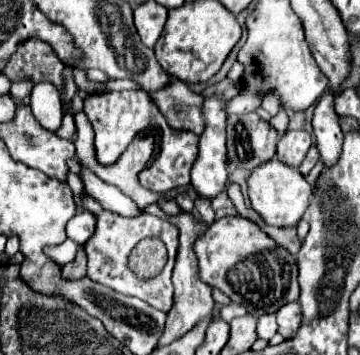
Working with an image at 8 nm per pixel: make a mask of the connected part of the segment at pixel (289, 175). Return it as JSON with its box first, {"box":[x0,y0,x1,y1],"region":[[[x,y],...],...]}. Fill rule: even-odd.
{"box":[248,157,312,227],"region":[[[276,157],[272,161],[266,161],[266,165],[260,165],[258,169],[254,169],[252,175],[248,177],[250,203],[268,225],[276,225],[276,227],[296,225],[308,207],[310,195],[312,195],[312,187],[300,175],[300,171],[296,167],[290,167],[278,161]]]}

